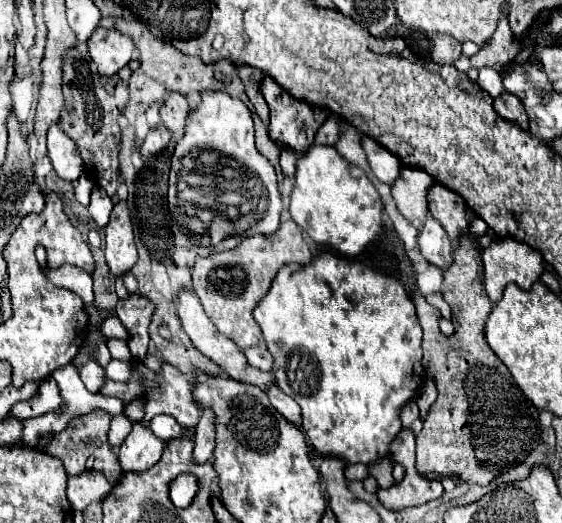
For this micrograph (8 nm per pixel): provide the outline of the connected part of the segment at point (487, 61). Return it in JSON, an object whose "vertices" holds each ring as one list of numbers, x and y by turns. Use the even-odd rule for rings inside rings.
{"vertices":[[501,21,497,31,495,31,495,37,493,41,489,41,489,45,485,45,475,57,467,59,467,57,461,57,455,67,457,70,467,73,471,67,497,67,503,69,505,65,509,65,509,61,515,59,515,55,519,53,519,39,515,39,509,31,509,25,507,21]]}

